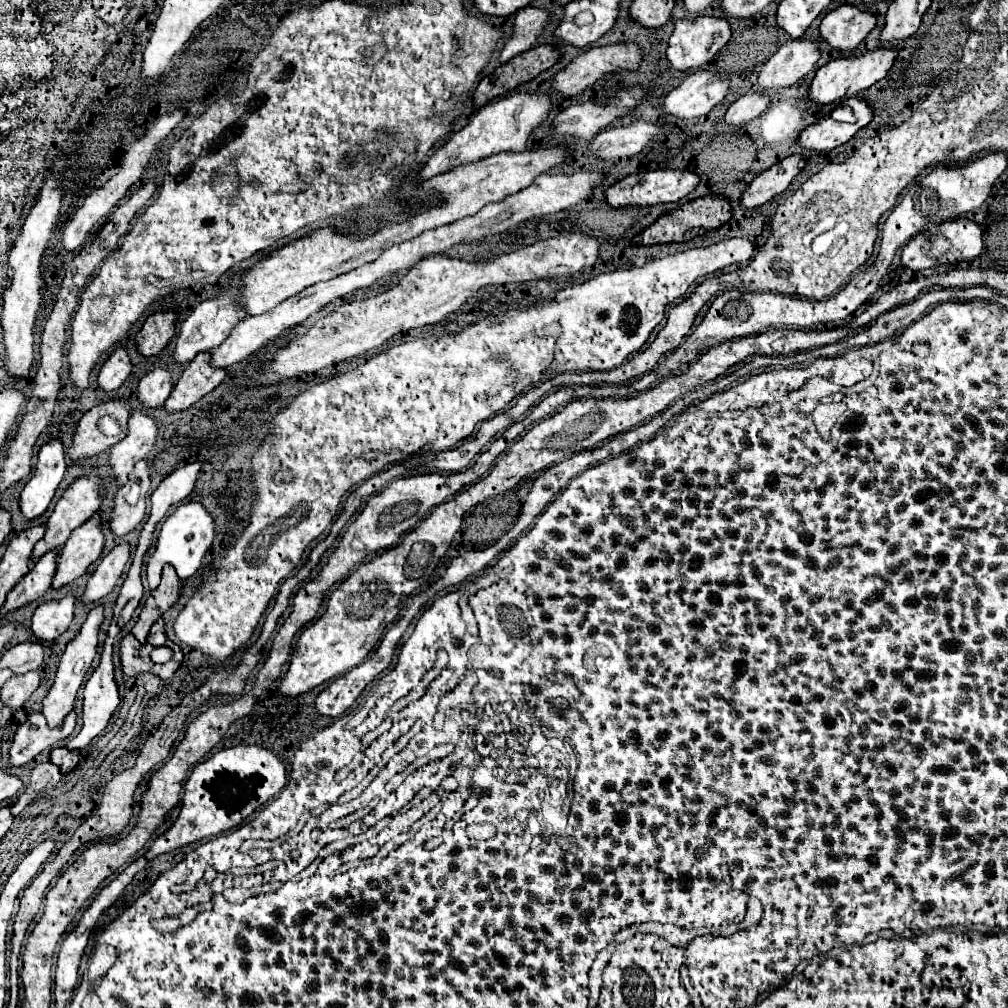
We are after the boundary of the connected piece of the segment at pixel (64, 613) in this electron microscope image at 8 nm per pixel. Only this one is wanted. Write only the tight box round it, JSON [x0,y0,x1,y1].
[30,595,76,643]

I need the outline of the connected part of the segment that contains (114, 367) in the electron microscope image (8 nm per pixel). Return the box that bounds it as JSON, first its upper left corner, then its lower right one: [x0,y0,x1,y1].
[98,349,132,391]

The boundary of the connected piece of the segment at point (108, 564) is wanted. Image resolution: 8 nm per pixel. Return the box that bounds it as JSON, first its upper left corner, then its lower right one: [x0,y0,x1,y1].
[82,543,130,605]

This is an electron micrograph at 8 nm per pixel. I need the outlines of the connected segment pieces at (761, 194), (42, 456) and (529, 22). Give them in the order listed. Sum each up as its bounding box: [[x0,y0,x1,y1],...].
[[742,155,808,209],[20,439,66,521],[500,7,550,63]]

